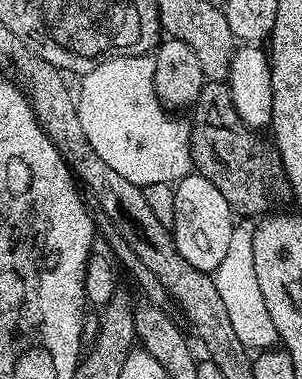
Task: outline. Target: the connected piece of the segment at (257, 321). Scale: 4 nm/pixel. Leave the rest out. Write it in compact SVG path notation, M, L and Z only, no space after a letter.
M240 220L233 225L230 232L230 244L226 248L226 256L222 256L222 264L214 271L214 279L218 293L229 309L230 321L234 331L244 346L252 352L271 350L277 345L276 329L270 320L270 312L266 312L266 304L262 300L262 292L258 292L258 275L254 272L254 232L256 222Z

